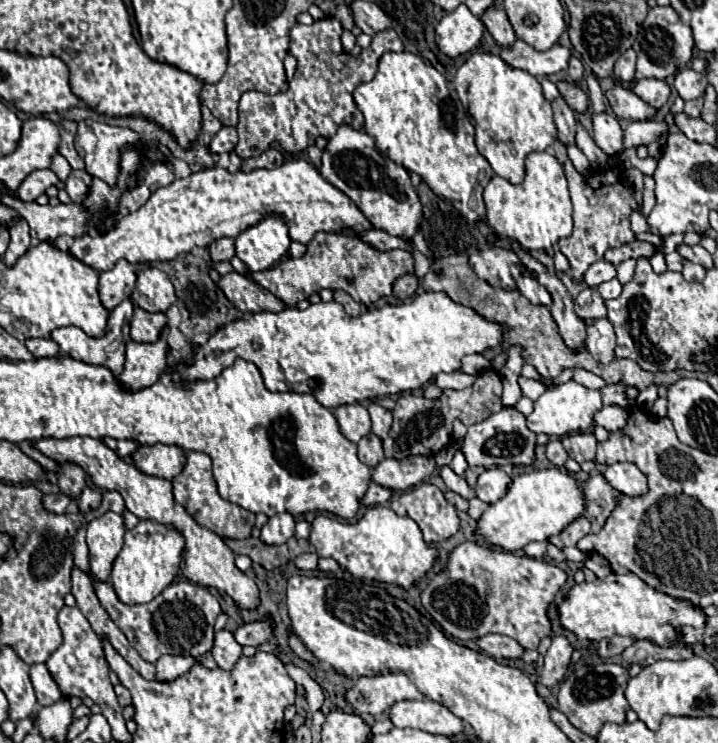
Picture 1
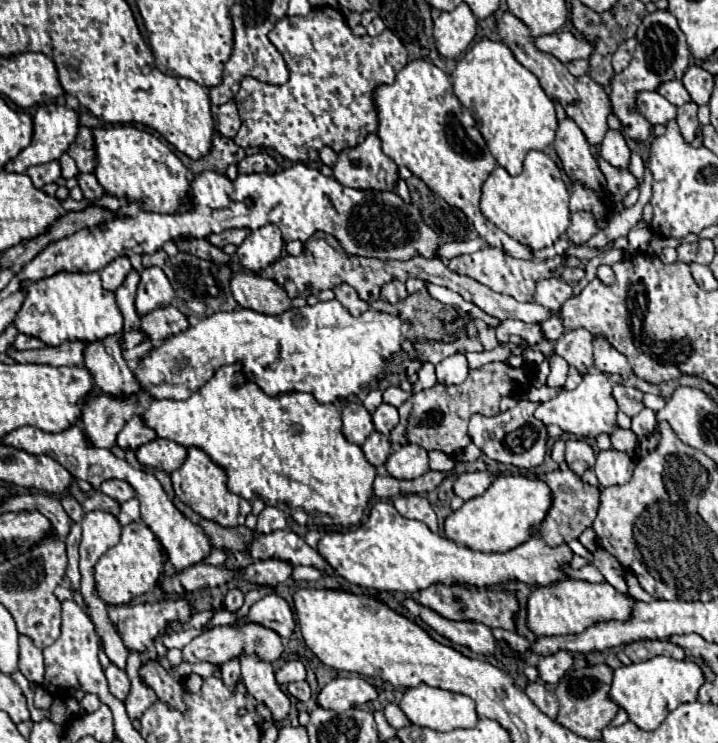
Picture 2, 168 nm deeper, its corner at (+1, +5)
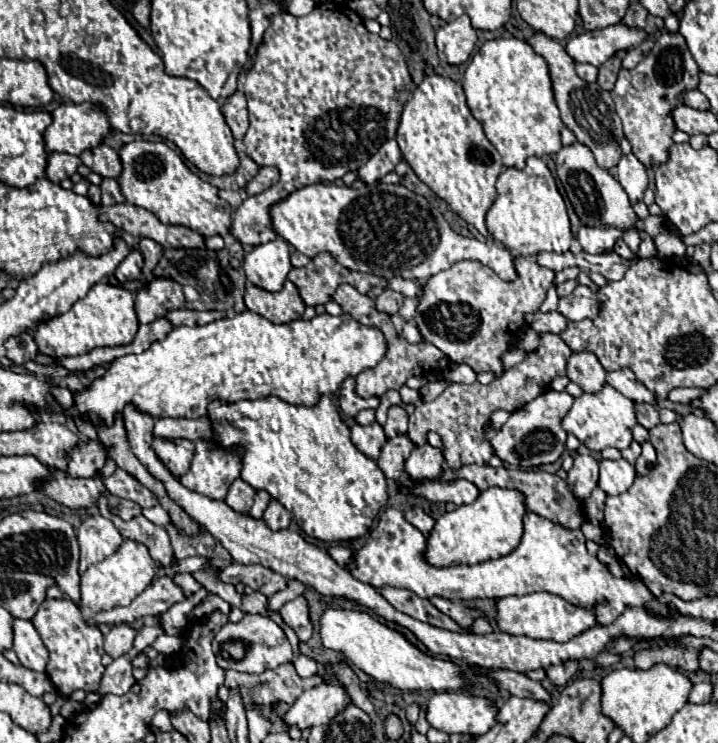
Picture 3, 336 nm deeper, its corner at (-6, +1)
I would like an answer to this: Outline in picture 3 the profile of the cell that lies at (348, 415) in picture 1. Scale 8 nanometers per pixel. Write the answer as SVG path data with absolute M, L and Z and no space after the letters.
M354 422L350 430L352 430L352 442L354 442L354 446L362 454L366 454L368 458L376 460L378 454L380 454L380 448L386 442L386 436L384 436L382 426L378 422L372 422L368 426L360 426L358 422Z

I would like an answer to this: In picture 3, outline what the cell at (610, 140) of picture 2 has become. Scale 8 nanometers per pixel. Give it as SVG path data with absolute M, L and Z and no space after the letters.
M632 152L622 154L622 158L618 162L618 182L626 190L632 204L642 200L644 190L648 186L648 174L646 174L644 164Z

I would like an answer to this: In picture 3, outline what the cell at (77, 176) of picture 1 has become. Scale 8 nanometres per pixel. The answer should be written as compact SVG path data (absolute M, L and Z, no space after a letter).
M104 178L100 184L102 190L102 206L112 206L124 202L124 196L120 194L120 186L114 178Z

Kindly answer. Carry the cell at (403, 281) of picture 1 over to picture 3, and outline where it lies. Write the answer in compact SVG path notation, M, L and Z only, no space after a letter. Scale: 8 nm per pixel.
M386 288L386 290L380 294L380 298L376 298L378 310L382 310L382 312L386 312L386 314L396 314L396 312L400 310L402 302L404 302L404 296L402 296L400 292L390 290L390 288Z

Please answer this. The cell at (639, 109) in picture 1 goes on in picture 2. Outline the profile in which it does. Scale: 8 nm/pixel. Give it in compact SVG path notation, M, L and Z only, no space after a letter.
M641 92L637 94L637 106L641 114L655 126L655 124L667 124L669 120L677 118L677 106L665 100L659 92Z

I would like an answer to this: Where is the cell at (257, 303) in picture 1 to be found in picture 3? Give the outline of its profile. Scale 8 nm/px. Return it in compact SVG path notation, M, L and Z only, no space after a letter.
M284 282L284 288L280 292L268 292L258 286L246 284L244 304L248 310L268 318L274 324L286 324L298 320L302 318L306 308L292 282Z

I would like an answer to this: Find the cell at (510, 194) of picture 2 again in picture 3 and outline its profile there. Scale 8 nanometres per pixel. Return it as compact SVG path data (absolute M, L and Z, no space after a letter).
M536 156L528 158L524 170L506 168L498 176L496 190L498 190L498 196L486 214L486 226L488 226L488 232L494 236L494 240L502 242L510 250L516 250L520 256L534 256L538 252L566 252L570 248L570 242L574 240L574 236L570 232L570 218L566 212L566 202L560 196L556 180L542 158L536 158Z

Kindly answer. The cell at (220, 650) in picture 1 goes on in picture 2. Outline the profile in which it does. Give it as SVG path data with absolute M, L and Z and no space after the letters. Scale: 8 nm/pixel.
M229 660L221 666L221 676L223 676L223 682L227 684L227 688L231 692L235 692L235 684L239 682L241 678L241 672L239 672L239 662L237 660Z

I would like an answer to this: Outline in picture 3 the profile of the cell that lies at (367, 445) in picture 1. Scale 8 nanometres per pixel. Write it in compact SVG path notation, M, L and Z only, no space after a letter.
M404 434L388 440L382 446L376 464L378 464L378 468L384 472L384 476L388 480L400 480L402 478L402 474L404 474L404 460L410 456L412 448L414 448L414 444Z

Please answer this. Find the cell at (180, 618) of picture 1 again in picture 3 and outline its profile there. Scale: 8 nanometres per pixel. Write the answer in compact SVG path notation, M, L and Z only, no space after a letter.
M116 624L104 636L104 650L112 658L120 658L132 650L136 636L138 636L138 630L132 628L130 624Z

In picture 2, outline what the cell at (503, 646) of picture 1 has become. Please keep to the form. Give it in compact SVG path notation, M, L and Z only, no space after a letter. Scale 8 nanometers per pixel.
M405 598L403 606L411 616L421 618L427 626L431 626L435 632L439 632L441 636L445 636L453 644L467 646L473 652L485 654L485 656L495 654L495 638L493 638L489 626L477 624L477 622L453 622L453 620L447 620L447 618L439 616L435 610L421 606L413 598Z

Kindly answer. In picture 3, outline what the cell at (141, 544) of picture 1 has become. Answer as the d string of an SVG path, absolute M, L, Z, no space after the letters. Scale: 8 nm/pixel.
M124 540L122 546L108 556L106 560L92 564L82 576L82 608L90 608L92 612L112 610L116 606L128 606L136 596L140 596L146 586L152 584L158 574L158 564L152 560L148 548L136 540Z

